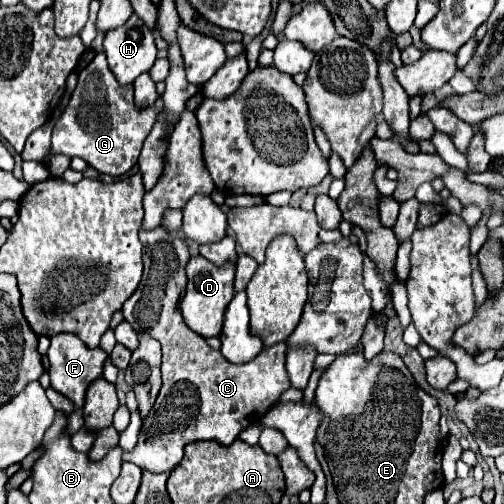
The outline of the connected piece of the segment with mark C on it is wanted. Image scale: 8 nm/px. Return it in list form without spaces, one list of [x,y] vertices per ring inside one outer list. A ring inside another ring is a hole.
[[[141,228],[139,238],[145,248],[145,252],[143,252],[145,272],[143,272],[143,280],[141,280],[137,292],[123,304],[123,316],[137,334],[145,332],[161,344],[161,348],[163,348],[163,364],[161,364],[163,386],[161,386],[161,392],[157,396],[153,410],[143,420],[141,430],[147,430],[147,432],[141,432],[135,450],[123,452],[123,460],[135,462],[139,468],[149,468],[153,472],[171,472],[177,466],[177,462],[181,460],[185,444],[195,442],[195,440],[217,440],[219,444],[229,446],[241,430],[255,424],[257,420],[261,420],[261,416],[265,416],[265,412],[269,412],[269,408],[273,408],[273,404],[279,402],[279,396],[291,386],[287,370],[285,370],[285,348],[287,346],[283,342],[277,346],[269,346],[269,348],[261,350],[257,354],[257,358],[253,358],[251,362],[245,362],[245,364],[227,362],[219,350],[209,348],[205,338],[195,334],[193,330],[189,330],[181,318],[179,300],[185,294],[185,286],[187,286],[185,266],[191,256],[185,238],[181,238],[175,232],[169,232],[165,228],[153,228],[153,230]]]

